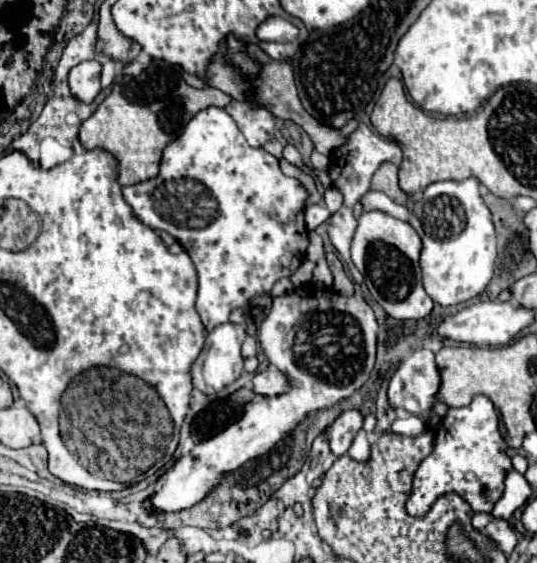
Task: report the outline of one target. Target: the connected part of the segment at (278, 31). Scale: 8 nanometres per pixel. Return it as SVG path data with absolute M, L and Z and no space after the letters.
M280 17L266 19L258 29L256 37L260 41L294 41L296 39L296 27Z

